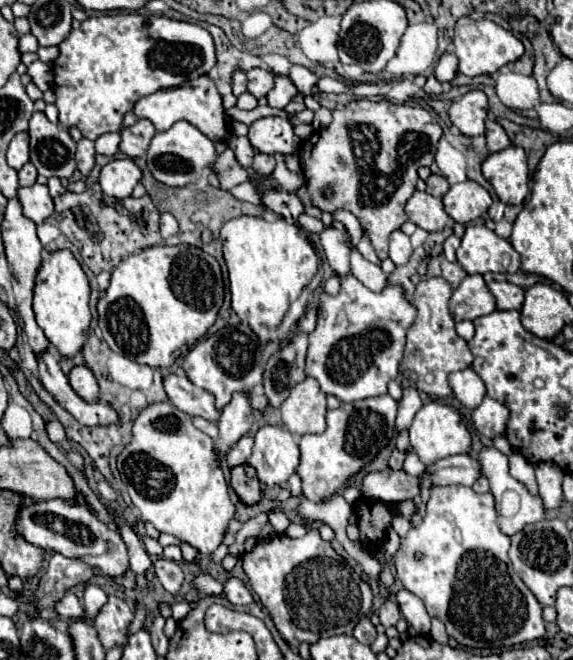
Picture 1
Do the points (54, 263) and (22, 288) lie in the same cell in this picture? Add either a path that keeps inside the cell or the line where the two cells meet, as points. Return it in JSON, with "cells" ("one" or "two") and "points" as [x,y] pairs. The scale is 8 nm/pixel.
{"cells":"two","points":[[45,254],[40,272],[36,277],[33,310],[39,328],[41,328],[47,340],[51,343],[51,349]]}

